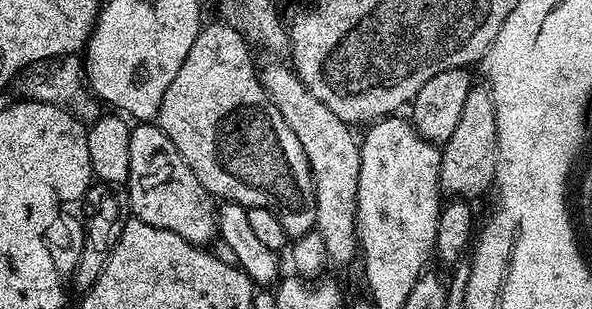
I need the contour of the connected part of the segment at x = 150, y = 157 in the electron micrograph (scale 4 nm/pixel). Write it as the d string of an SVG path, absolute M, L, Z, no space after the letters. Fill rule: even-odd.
M140 122L137 125L132 128L130 134L130 174L126 185L126 191L128 191L126 204L131 215L150 226L172 230L174 234L178 234L178 238L186 238L186 242L191 244L211 245L208 243L217 235L217 201L206 190L206 186L202 186L202 182L198 182L198 178L194 178L194 170L190 170L190 166L186 166L182 154L178 154L174 142L170 142L168 135L160 129L159 123Z

